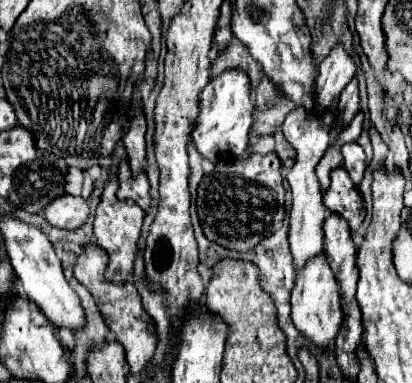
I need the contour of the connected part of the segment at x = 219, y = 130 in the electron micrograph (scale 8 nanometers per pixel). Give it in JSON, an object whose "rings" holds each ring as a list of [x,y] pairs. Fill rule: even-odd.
{"rings":[[[228,70],[222,76],[208,82],[208,86],[200,92],[200,114],[194,120],[194,128],[190,134],[196,150],[212,160],[224,160],[228,156],[240,156],[248,144],[248,130],[252,124],[252,88],[250,80],[242,70]]]}

